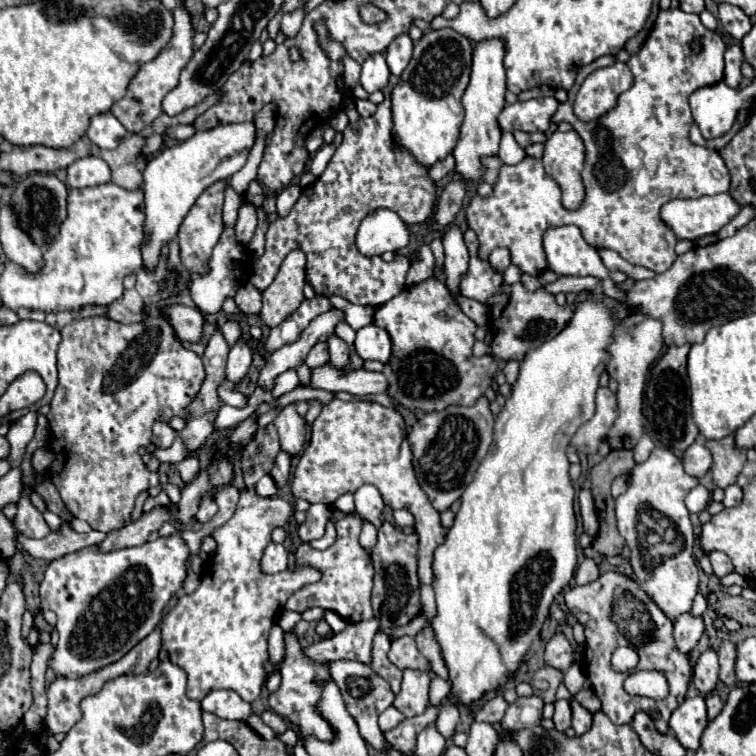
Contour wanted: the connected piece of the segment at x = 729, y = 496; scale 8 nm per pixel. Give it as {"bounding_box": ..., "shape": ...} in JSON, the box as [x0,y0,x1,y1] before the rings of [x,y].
{"bounding_box":[722,484,742,506],"shape":[[[732,484],[724,490],[724,500],[722,500],[724,506],[736,506],[740,504],[740,500],[742,500],[742,490],[738,484]]]}

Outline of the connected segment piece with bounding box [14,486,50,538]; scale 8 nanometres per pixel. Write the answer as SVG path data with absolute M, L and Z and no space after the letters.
M24 486L22 488L22 496L20 496L18 504L16 504L18 506L18 514L14 518L14 524L22 534L26 534L30 538L44 538L44 536L50 534L50 528L44 522L42 512L38 512L34 508L34 504L30 502L30 494L32 494L32 488Z

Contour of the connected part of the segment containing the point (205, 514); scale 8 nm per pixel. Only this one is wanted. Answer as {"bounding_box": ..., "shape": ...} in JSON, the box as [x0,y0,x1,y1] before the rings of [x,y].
{"bounding_box":[196,492,218,524],"shape":[[[208,492],[208,494],[204,494],[204,496],[202,496],[202,500],[200,500],[200,508],[198,508],[196,520],[204,524],[204,522],[208,522],[216,512],[218,512],[218,506],[216,506],[216,502],[214,502],[212,494],[210,494],[210,492]]]}

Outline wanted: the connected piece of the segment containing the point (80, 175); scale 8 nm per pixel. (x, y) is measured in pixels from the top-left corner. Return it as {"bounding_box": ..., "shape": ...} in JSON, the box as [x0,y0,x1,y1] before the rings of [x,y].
{"bounding_box":[66,156,110,188],"shape":[[[88,156],[67,167],[66,184],[70,188],[88,188],[110,182],[110,166],[98,156]]]}

